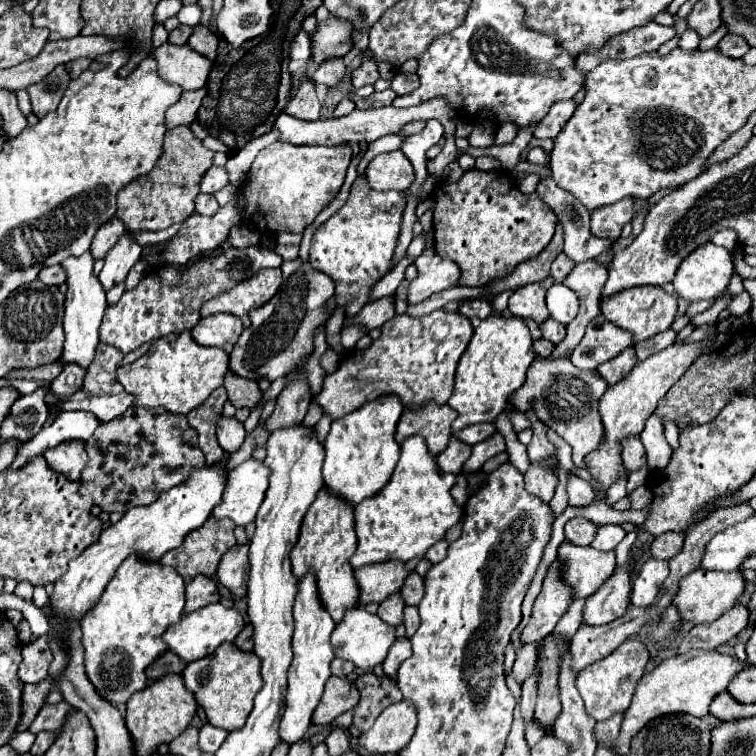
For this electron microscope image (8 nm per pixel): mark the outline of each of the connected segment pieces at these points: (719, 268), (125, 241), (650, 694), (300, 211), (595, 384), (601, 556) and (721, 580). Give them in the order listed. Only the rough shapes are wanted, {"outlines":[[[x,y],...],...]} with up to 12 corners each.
{"outlines":[[[706,243],[678,267],[686,301],[716,299],[730,283],[730,251]],[[128,235],[112,247],[98,275],[104,291],[124,283],[142,247]],[[688,651],[638,681],[612,751],[668,713],[708,715],[734,673],[718,651]],[[264,147],[246,209],[260,231],[302,233],[338,195],[352,151]],[[534,359],[512,411],[554,429],[572,463],[604,441],[608,383],[570,359]],[[560,545],[572,599],[590,597],[616,567],[612,551]],[[696,569],[672,605],[682,623],[716,621],[744,591],[740,571]]]}

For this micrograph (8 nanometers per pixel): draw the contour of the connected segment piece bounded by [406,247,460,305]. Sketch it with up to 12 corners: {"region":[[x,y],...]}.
{"region":[[426,247],[414,263],[418,277],[408,285],[408,305],[452,287],[458,265]]}

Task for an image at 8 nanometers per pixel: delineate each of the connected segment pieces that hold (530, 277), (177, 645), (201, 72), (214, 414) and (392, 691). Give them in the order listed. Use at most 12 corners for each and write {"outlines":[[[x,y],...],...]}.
{"outlines":[[[556,227],[550,245],[514,273],[486,285],[490,295],[540,281],[564,245],[564,229]],[[206,605],[164,633],[184,661],[234,641],[244,617],[234,607]],[[170,41],[152,57],[164,81],[206,85],[212,61]],[[218,387],[200,407],[186,415],[198,431],[205,464],[224,459],[216,425],[226,403]],[[386,675],[356,679],[354,727],[368,731],[388,705],[402,701]]]}

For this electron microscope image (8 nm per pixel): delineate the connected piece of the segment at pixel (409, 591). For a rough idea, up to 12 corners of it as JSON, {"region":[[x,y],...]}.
{"region":[[416,571],[406,579],[400,595],[406,605],[424,597],[424,579]]}

